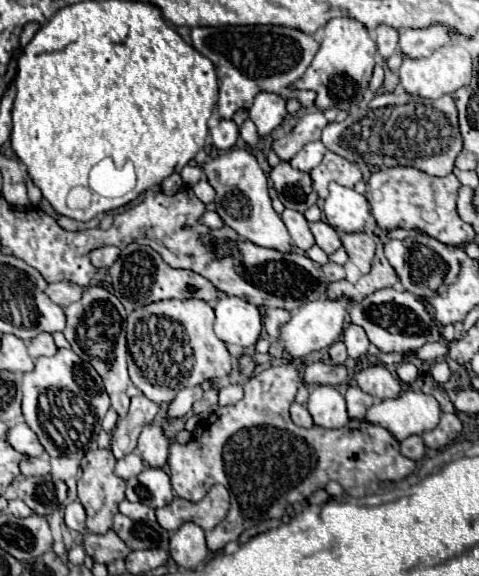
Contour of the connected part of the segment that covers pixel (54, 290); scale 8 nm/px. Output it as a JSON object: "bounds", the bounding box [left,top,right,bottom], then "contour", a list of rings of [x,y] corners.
{"bounds":[45,281,83,307],"contour":[[[57,281],[57,283],[49,283],[45,289],[47,297],[61,307],[67,307],[67,303],[73,303],[75,299],[81,299],[83,287],[69,283],[69,281]]]}

